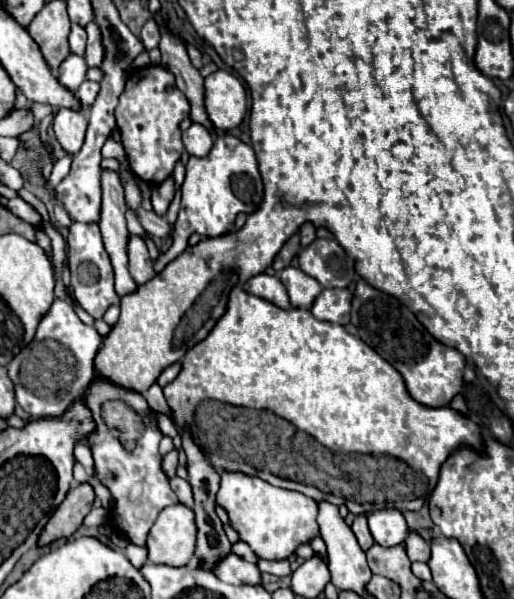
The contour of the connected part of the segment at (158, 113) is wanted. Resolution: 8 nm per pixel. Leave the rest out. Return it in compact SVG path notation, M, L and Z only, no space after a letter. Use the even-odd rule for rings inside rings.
M148 65L134 69L128 75L120 103L116 107L116 123L122 135L124 151L128 153L128 165L138 179L150 185L160 185L166 177L172 175L174 165L184 151L180 121L186 119L188 113L190 103L174 85L174 77L166 67ZM168 87L172 89L168 91Z

